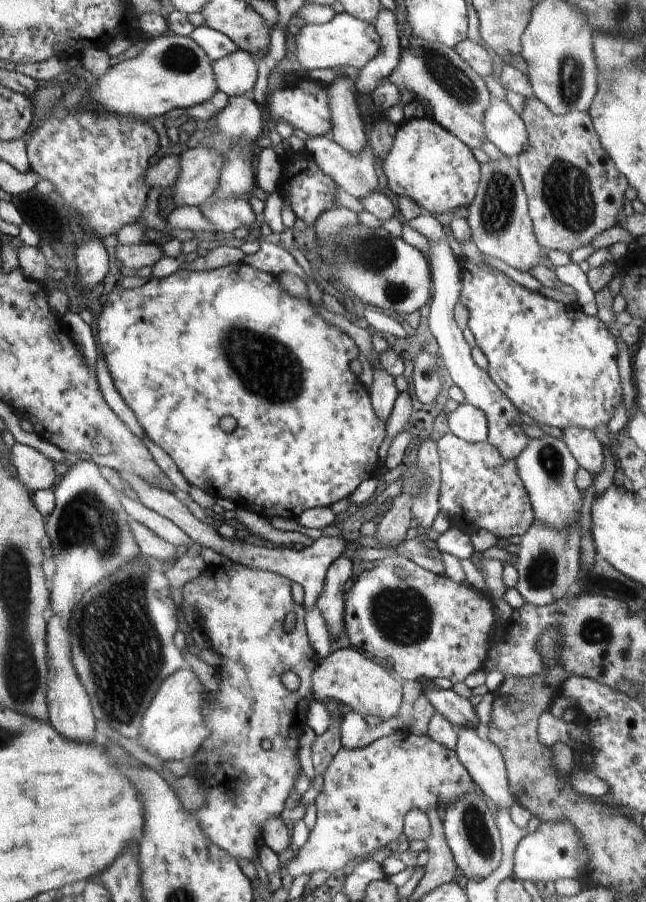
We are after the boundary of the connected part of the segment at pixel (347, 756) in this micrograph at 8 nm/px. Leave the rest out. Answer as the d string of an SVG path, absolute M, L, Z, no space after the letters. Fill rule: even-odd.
M408 730L394 732L392 736L384 736L384 738L379 738L375 740L372 744L365 746L364 748L352 749L342 747L334 758L332 758L332 762L328 765L328 768L323 772L324 784L322 784L322 790L318 794L315 800L315 806L317 809L317 817L314 828L312 831L309 831L309 838L306 841L306 844L300 848L300 852L292 857L291 860L288 860L284 867L280 866L279 874L281 874L286 882L291 881L296 878L296 876L302 876L302 874L306 874L306 876L312 876L314 872L318 872L318 870L328 870L328 872L336 872L336 870L340 870L342 866L348 864L352 858L358 858L358 856L366 856L366 854L370 854L370 852L374 852L374 850L378 850L378 848L384 848L386 845L390 844L390 842L396 842L398 837L403 833L403 820L406 816L406 813L411 808L417 808L418 810L423 810L424 812L428 812L430 808L448 808L448 804L454 804L456 800L462 800L464 796L470 796L472 792L475 792L474 782L472 777L468 774L468 771L460 760L458 760L457 754L455 750L450 750L446 746L442 746L442 744L438 744L434 742L429 735L420 736L414 735Z

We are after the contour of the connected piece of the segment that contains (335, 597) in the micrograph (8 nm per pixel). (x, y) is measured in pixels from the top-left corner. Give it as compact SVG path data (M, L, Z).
M340 555L328 567L326 582L320 598L315 606L322 612L322 618L332 636L340 636L344 632L344 598L346 589L354 577L352 559Z

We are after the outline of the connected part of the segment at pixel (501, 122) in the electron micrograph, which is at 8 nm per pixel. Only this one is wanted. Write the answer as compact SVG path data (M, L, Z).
M491 97L484 112L484 130L486 139L513 161L528 146L524 121L514 112L508 101Z

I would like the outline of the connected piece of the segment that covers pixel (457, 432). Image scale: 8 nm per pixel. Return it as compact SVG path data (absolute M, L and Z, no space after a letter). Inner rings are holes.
M460 403L448 416L450 433L469 443L487 440L488 426L484 412L470 403Z

